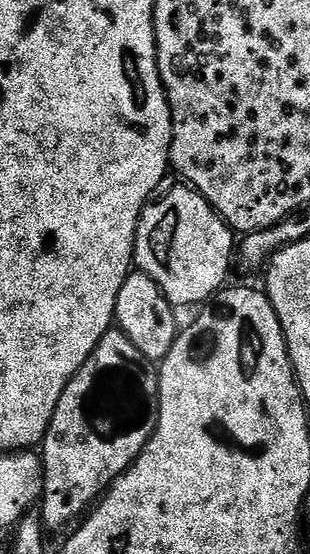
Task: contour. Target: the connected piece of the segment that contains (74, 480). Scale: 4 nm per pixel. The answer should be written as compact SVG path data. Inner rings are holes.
M113 327L106 332L102 340L95 346L94 353L83 363L82 369L79 370L79 373L71 379L70 383L66 385L66 389L63 390L62 398L55 407L54 417L51 418L50 428L47 429L46 437L40 444L40 456L43 465L43 489L38 508L40 507L42 511L40 521L43 523L45 530L52 532L64 528L84 509L86 511L112 485L118 476L122 475L128 467L132 466L133 461L140 455L156 428L157 413L159 411L159 392L160 378L157 366L151 360L143 357L142 353L135 348L134 343L126 337L124 331L118 327Z

